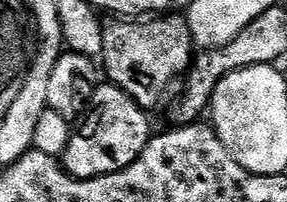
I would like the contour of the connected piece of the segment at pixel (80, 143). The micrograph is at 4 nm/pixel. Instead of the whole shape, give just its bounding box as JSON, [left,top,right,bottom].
[59,82,149,180]

